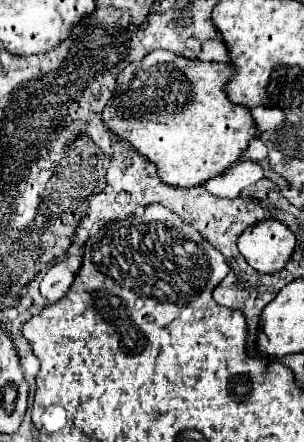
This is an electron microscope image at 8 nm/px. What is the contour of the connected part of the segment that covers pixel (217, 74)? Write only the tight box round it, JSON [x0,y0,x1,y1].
[102,51,258,189]

